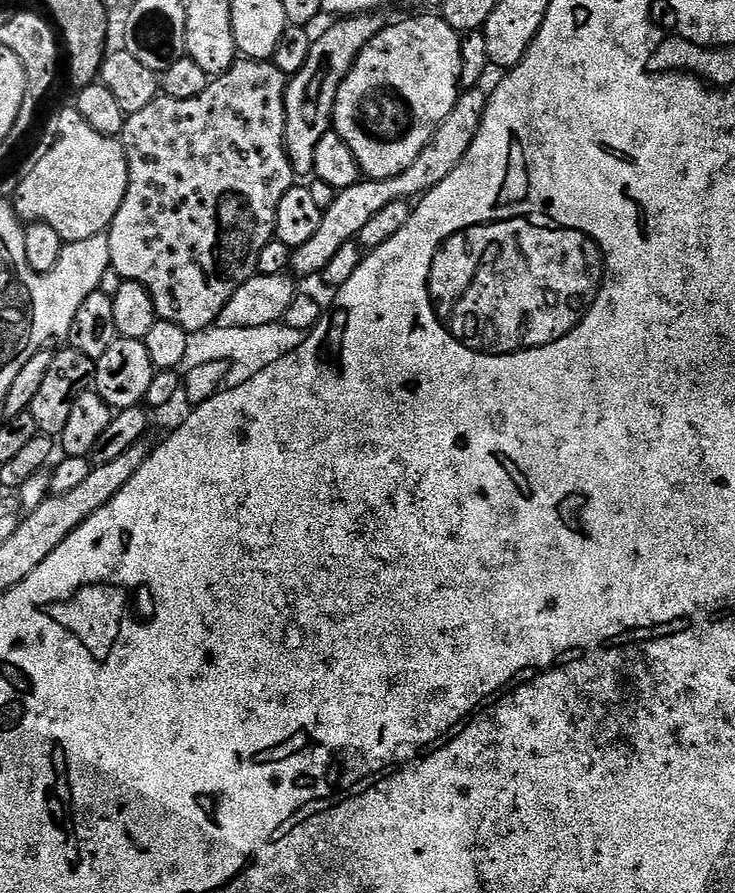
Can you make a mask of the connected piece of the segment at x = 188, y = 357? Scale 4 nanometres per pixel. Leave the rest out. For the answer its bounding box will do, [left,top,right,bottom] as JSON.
[181,322,302,389]

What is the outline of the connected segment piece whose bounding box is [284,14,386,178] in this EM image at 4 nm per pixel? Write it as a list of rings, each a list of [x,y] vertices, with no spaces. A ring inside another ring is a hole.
[[[357,14],[347,18],[340,18],[325,30],[321,36],[317,35],[312,42],[310,58],[306,58],[306,66],[298,70],[298,74],[291,76],[286,90],[286,134],[284,135],[284,144],[288,147],[288,157],[292,163],[297,177],[311,177],[314,166],[314,150],[318,150],[318,142],[322,142],[322,134],[326,134],[333,127],[332,115],[334,106],[338,98],[338,90],[346,78],[346,74],[354,66],[360,51],[372,41],[382,29],[386,27],[386,20],[380,17],[380,14]]]

